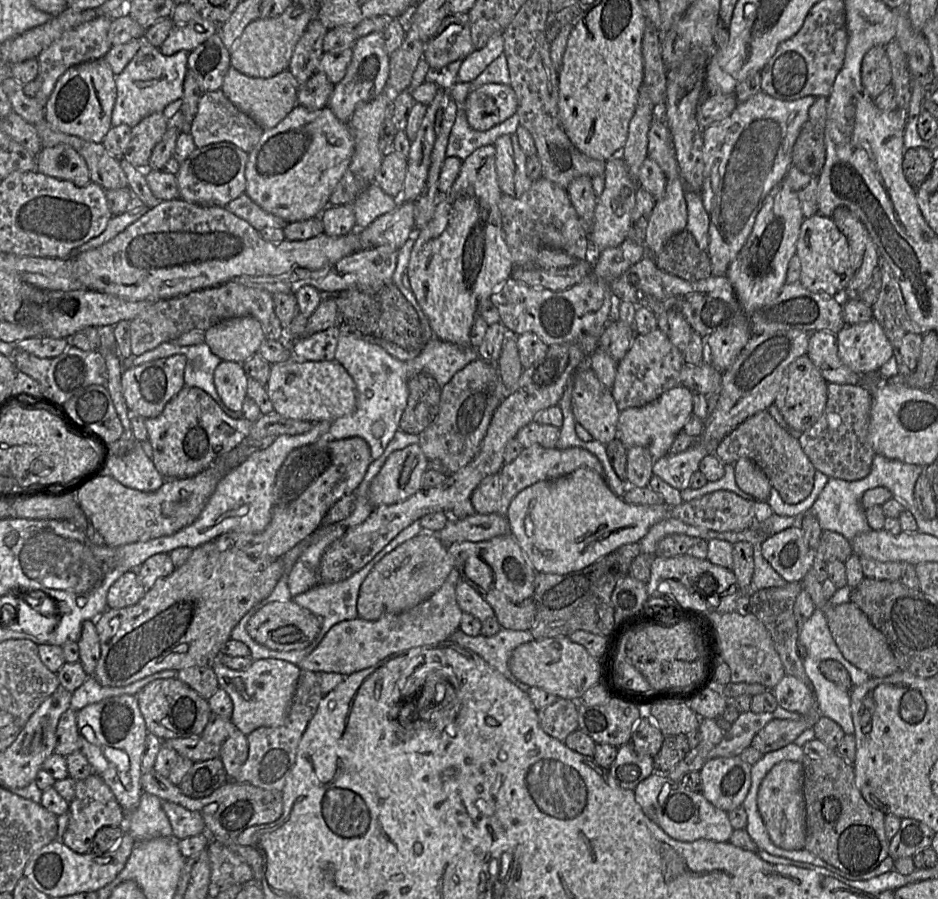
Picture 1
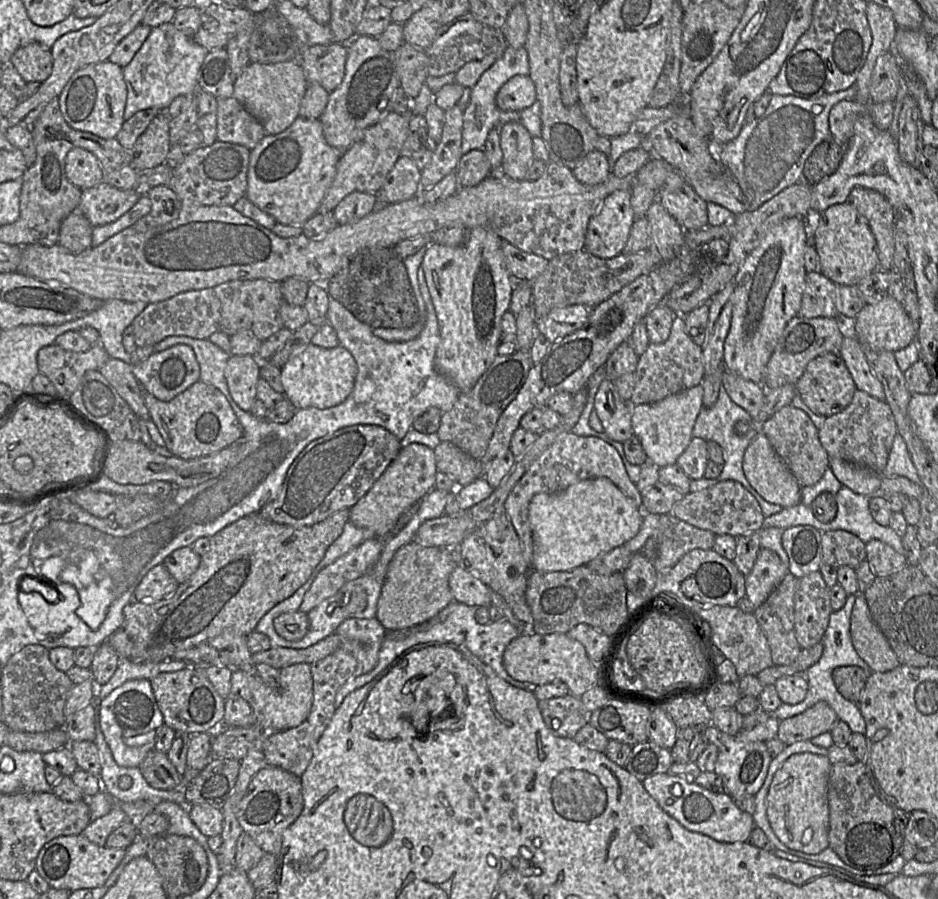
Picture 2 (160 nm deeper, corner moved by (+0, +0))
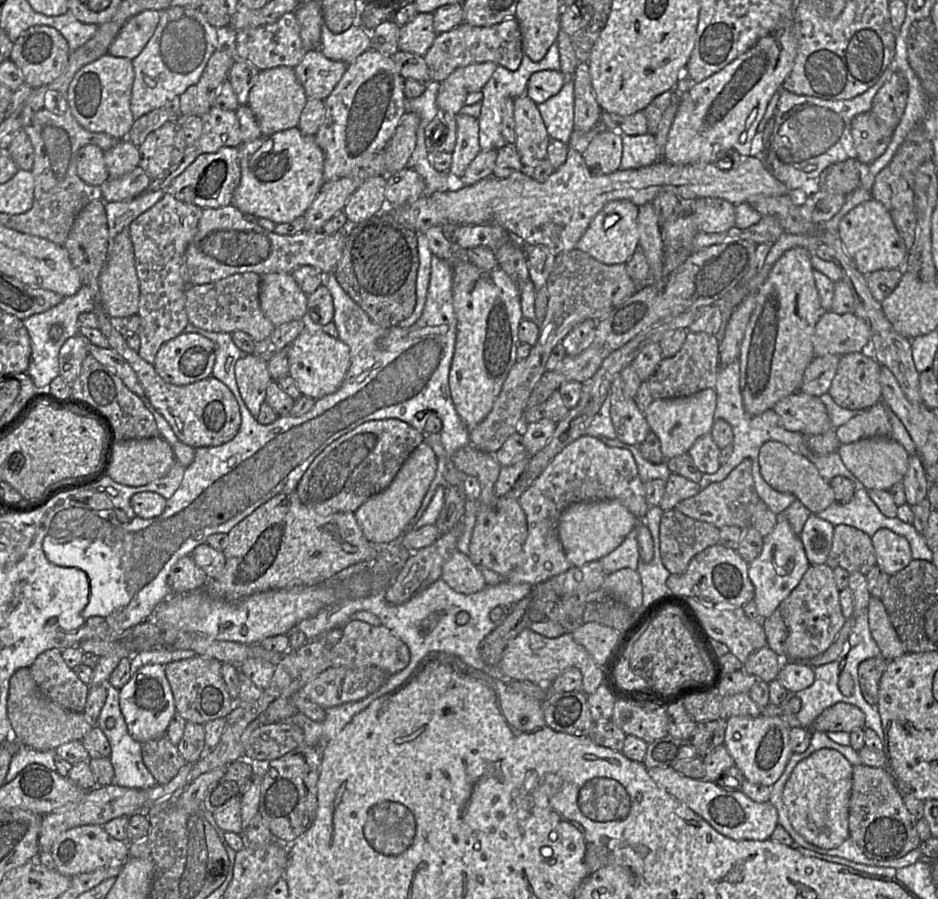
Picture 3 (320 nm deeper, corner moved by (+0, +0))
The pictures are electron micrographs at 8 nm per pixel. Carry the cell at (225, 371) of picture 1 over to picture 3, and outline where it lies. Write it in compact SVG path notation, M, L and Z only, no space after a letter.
M244 354L234 365L236 383L247 408L256 418L265 401L266 389L272 381L267 362L254 354Z

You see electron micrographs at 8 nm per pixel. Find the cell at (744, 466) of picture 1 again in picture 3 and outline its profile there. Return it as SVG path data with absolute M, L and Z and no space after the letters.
M777 441L764 443L759 451L758 463L760 473L767 484L779 492L793 494L813 514L835 503L835 495L830 482L821 477L817 467L811 461L785 444Z

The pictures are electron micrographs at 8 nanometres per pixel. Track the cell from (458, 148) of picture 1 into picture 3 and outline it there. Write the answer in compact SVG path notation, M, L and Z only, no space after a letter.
M556 42L552 44L545 57L539 62L533 62L529 57L524 55L519 68L515 71L510 71L499 65L496 67L491 78L481 90L483 99L481 101L481 112L477 119L479 123L479 146L481 151L498 149L505 146L501 135L504 100L508 97L516 99L519 96L525 96L528 80L531 75L543 70L560 71L560 55Z

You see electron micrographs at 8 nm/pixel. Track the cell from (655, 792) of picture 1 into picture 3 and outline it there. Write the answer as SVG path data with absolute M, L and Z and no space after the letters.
M654 767L648 769L648 773L658 785L685 803L725 837L734 840L770 839L778 825L777 810L769 801L755 802L741 790L729 791L720 787L715 781L706 778L693 779L678 773L672 767Z

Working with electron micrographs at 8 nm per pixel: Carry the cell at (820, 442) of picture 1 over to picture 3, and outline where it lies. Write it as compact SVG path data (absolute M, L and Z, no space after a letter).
M880 401L834 430L837 439L843 445L864 438L890 437L891 429L888 408Z

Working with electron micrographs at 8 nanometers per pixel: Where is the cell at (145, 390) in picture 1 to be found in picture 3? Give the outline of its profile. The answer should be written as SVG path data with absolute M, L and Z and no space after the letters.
M183 332L164 343L153 366L166 382L186 385L210 377L215 362L215 344L208 338Z

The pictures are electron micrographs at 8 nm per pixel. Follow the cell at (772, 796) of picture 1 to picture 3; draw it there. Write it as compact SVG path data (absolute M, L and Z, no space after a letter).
M822 748L798 762L787 780L782 799L792 826L821 849L840 846L849 837L849 802L853 765L837 750Z

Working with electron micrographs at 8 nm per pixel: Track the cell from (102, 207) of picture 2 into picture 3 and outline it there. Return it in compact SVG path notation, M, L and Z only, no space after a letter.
M212 106L202 115L201 137L184 152L179 163L175 163L162 176L152 180L146 192L169 189L174 178L179 176L199 155L214 153L223 147L240 148L243 144L239 120L234 111Z

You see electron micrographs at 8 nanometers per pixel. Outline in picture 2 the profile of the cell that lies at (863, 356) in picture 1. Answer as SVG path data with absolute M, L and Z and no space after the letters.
M886 295L876 304L866 304L853 321L853 331L860 344L875 349L897 352L906 348L917 338L918 327L907 315L901 304Z

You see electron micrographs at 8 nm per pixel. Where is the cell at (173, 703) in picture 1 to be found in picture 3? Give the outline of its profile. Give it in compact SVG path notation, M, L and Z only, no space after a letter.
M194 657L170 662L164 665L169 682L175 710L187 722L204 724L208 721L226 717L235 705L221 674L222 662L208 657Z

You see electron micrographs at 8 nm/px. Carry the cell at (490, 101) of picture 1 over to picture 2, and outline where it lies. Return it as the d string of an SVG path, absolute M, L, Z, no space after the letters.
M528 75L510 78L498 91L495 102L502 111L522 111L536 102L536 89Z

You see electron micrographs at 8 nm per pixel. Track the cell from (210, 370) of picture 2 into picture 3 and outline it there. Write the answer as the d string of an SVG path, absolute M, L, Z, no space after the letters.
M188 325L185 328L187 333L197 333L215 344L215 362L211 376L223 382L238 399L242 399L234 373L236 361L244 354L232 341L230 333L216 333Z

